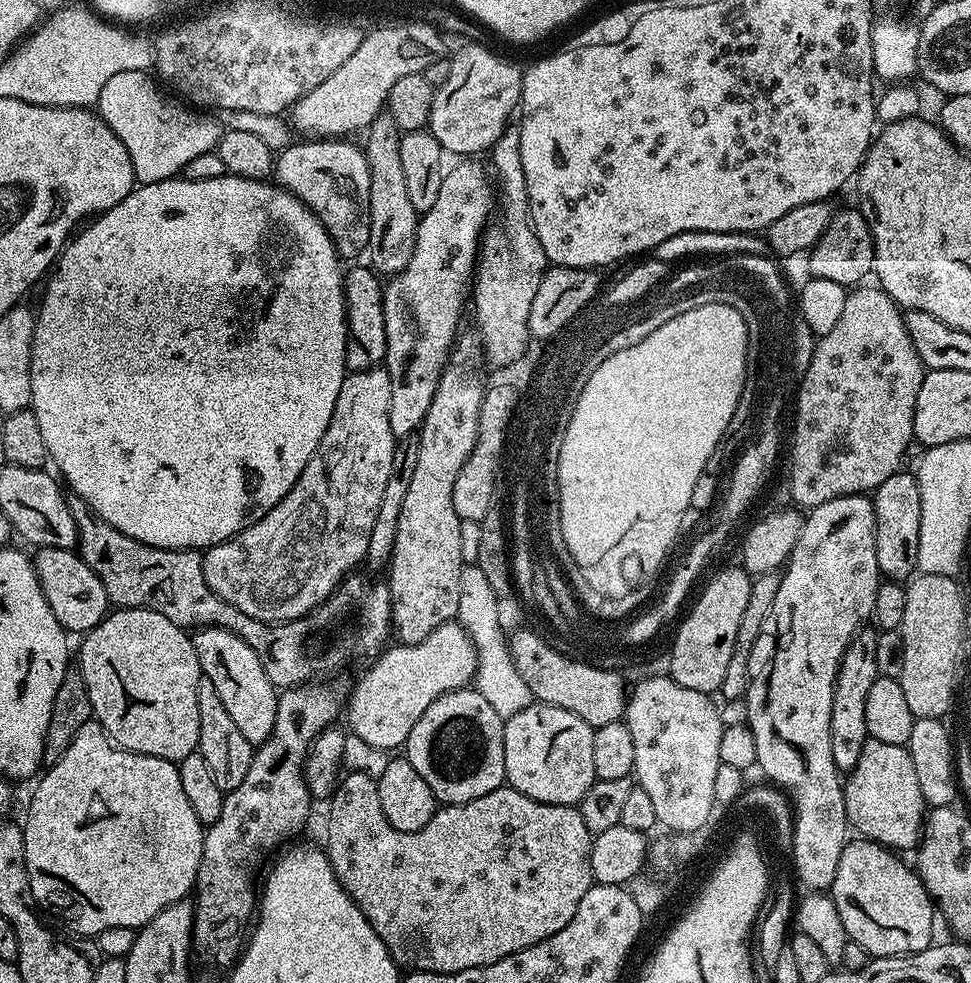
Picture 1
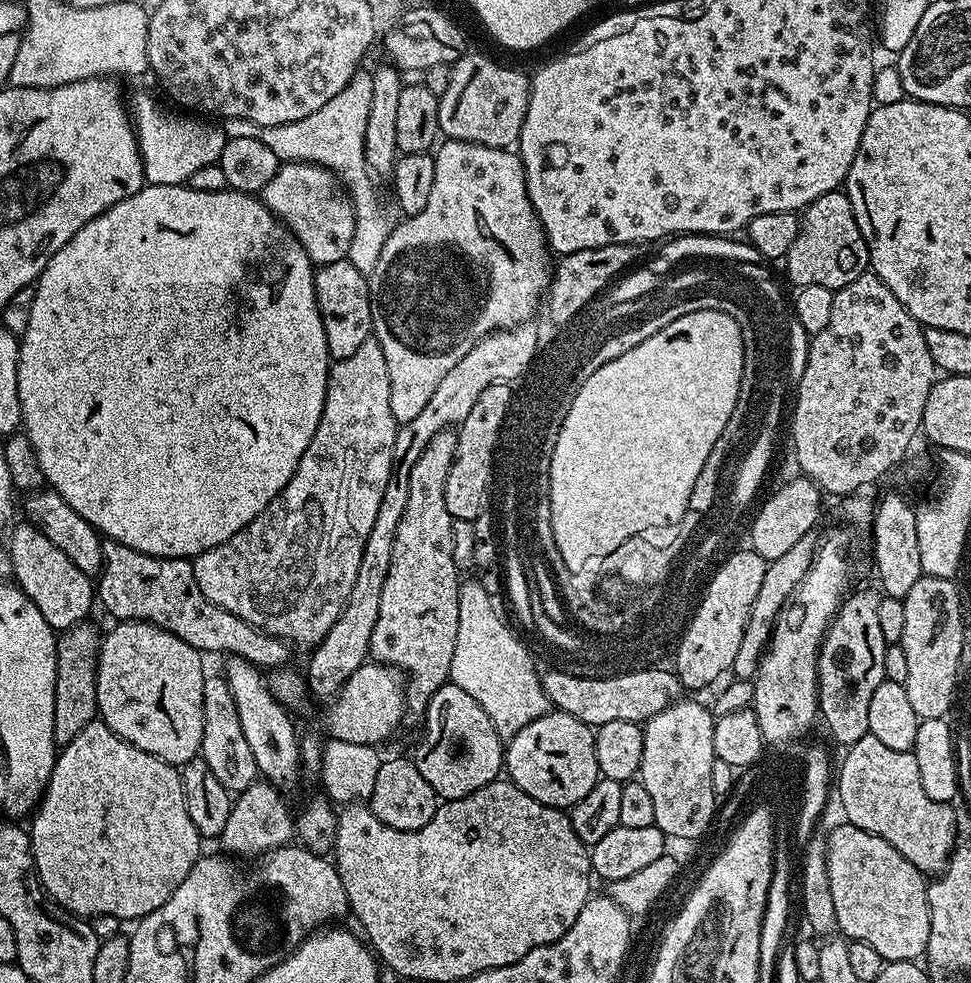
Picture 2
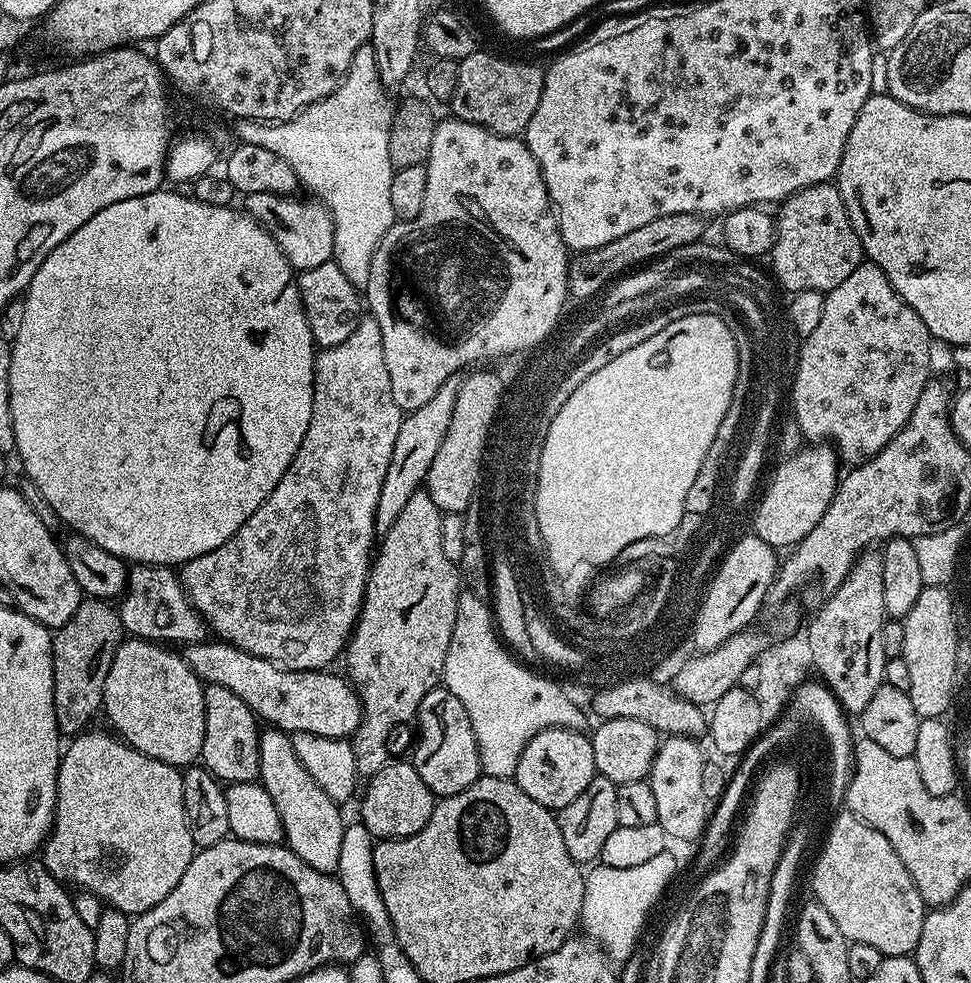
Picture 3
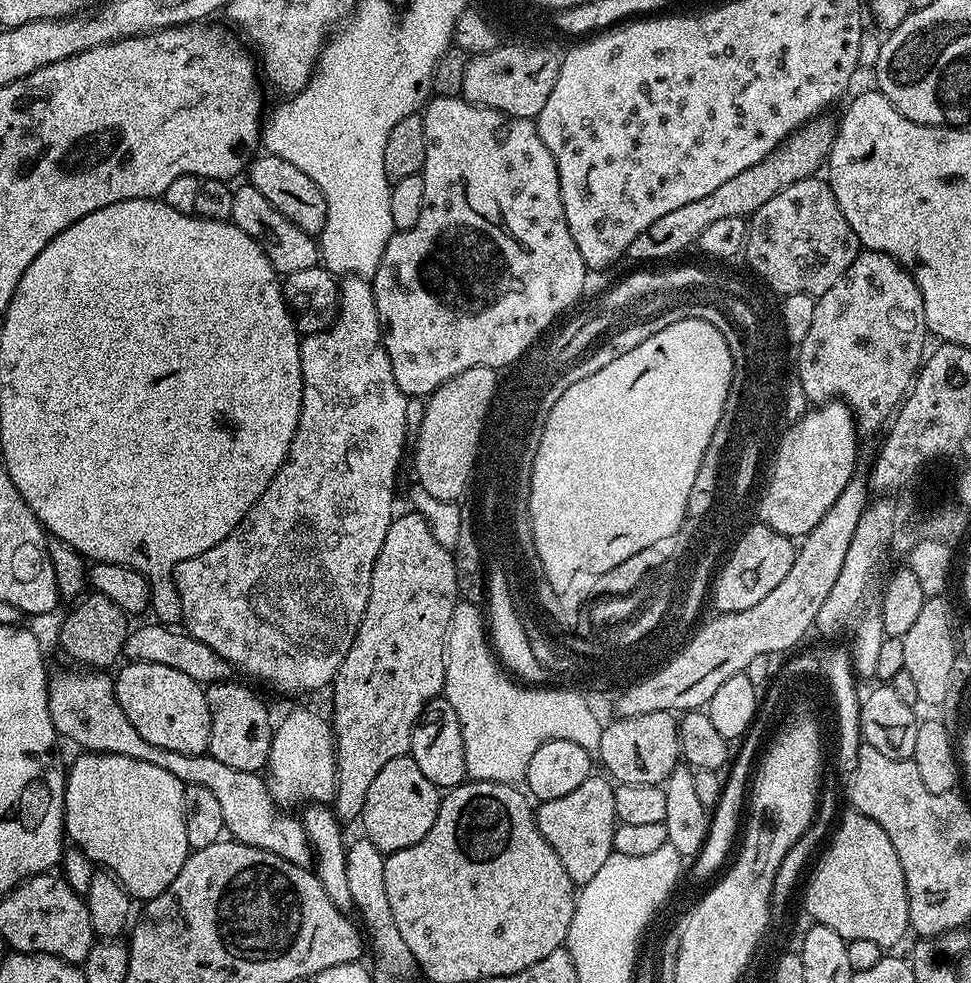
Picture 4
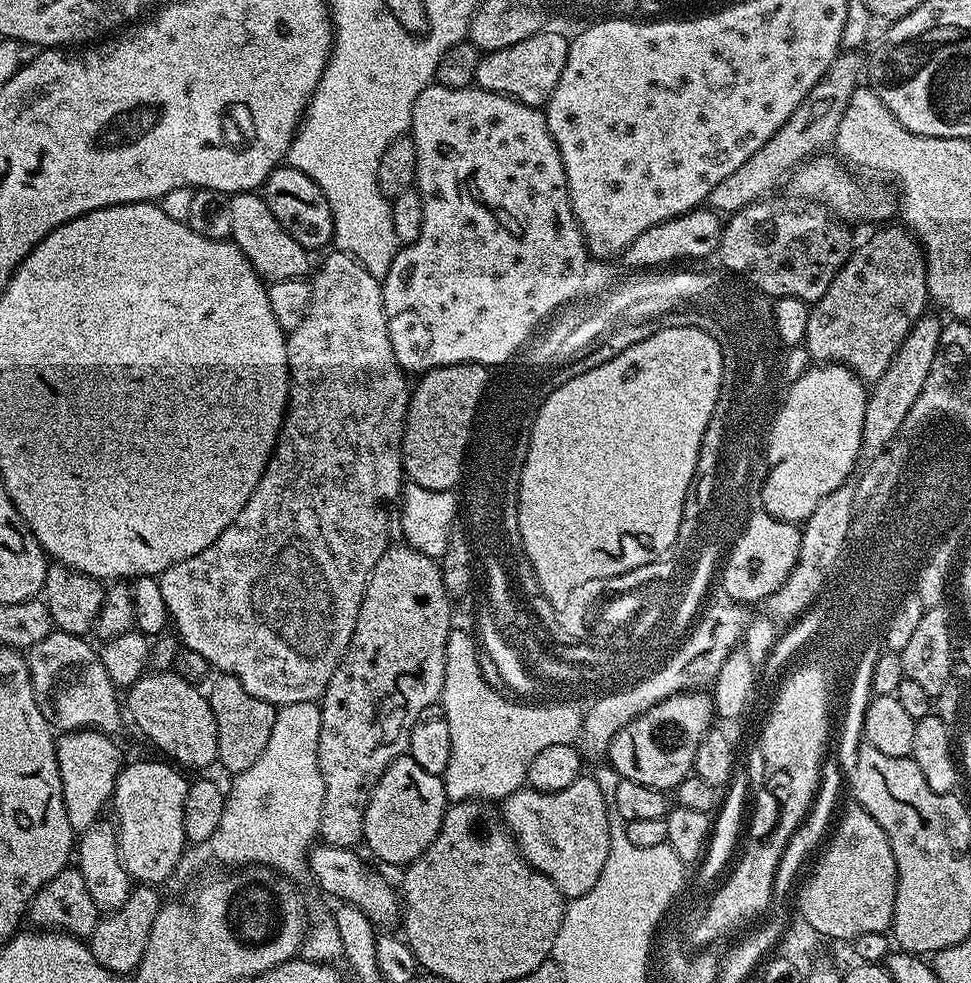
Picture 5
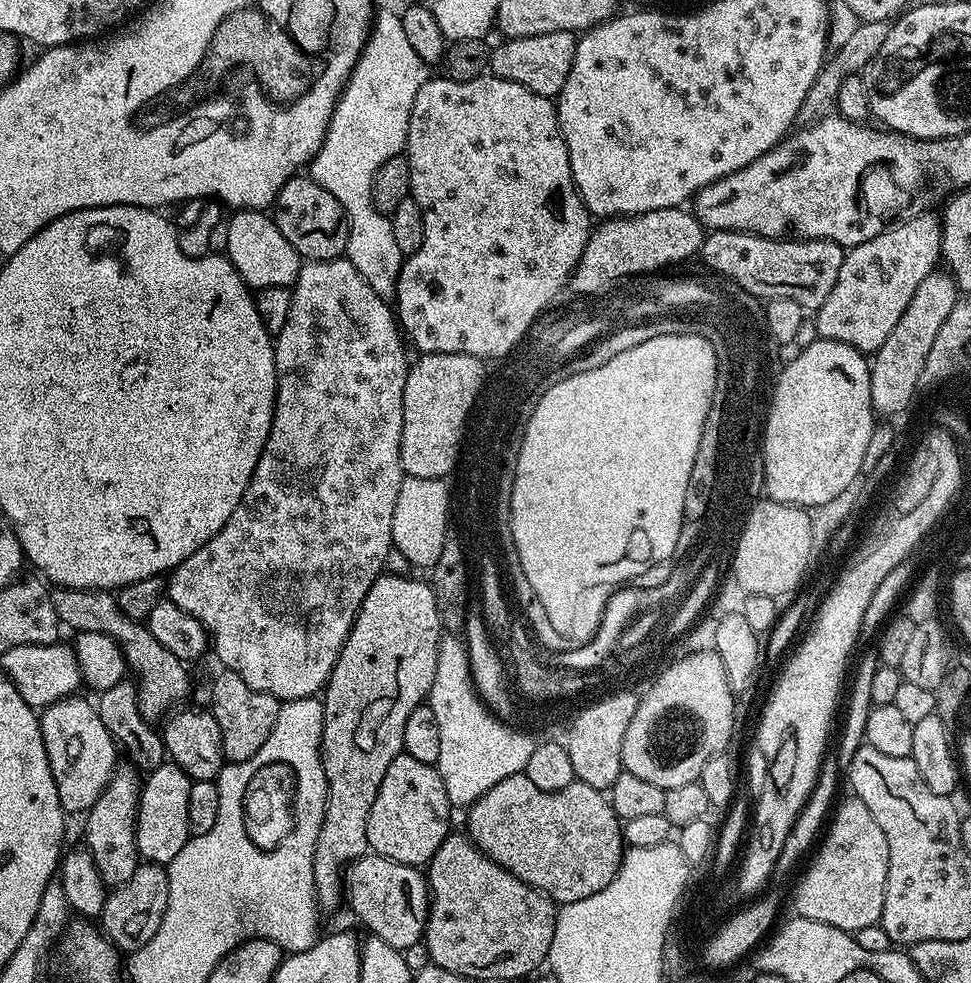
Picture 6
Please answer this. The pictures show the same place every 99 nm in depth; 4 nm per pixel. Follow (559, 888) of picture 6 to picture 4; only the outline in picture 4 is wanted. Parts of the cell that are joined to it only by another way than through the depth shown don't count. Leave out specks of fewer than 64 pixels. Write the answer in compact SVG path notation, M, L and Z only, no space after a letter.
M593 774L578 786L578 790L570 790L563 798L543 801L535 809L536 825L550 842L554 854L562 858L562 866L566 866L566 874L578 886L583 886L598 874L598 870L606 863L606 858L613 854L614 830L617 826L614 810L614 784L607 775Z

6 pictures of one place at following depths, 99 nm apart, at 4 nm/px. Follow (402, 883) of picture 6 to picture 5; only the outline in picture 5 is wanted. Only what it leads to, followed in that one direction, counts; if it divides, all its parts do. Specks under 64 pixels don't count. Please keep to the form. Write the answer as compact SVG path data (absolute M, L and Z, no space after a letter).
M323 842L317 843L308 854L308 872L316 879L316 884L324 892L329 892L335 899L358 906L368 915L373 925L392 924L401 919L402 900L397 889L384 876L379 876L374 869L359 856L359 851L351 848L339 848Z

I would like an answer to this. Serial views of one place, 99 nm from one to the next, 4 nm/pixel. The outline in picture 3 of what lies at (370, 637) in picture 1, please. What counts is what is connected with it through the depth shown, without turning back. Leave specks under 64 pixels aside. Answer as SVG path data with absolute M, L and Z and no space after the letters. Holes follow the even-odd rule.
M133 564L128 570L128 586L118 600L120 621L125 633L138 640L199 644L209 635L204 617L193 606L188 591L171 567L158 564ZM205 635L205 636L204 636ZM170 640L170 641L168 641Z

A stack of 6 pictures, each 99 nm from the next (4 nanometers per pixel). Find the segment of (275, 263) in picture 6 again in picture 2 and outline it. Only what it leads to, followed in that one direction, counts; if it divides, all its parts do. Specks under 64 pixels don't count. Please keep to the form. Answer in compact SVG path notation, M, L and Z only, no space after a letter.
M281 163L279 170L266 182L259 198L270 211L302 242L313 265L347 260L350 242L354 242L356 211L340 177L321 164Z

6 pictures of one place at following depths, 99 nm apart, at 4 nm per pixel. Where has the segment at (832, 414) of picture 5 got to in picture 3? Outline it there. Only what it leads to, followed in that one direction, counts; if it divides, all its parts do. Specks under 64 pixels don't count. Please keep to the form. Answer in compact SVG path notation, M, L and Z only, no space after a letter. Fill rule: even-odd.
M808 446L801 452L796 452L785 464L776 468L760 505L755 505L755 516L751 529L756 532L762 542L777 550L791 550L814 530L814 526L822 523L822 514L830 506L836 493L838 472L836 464L838 457L831 447ZM784 548L784 549L783 549Z

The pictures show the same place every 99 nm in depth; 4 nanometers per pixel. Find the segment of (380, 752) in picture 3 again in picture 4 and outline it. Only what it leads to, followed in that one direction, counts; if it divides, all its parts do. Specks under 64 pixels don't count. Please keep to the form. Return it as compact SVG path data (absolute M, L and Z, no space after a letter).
M407 510L395 517L386 530L386 539L382 542L382 550L378 550L378 558L374 562L374 574L370 578L370 598L366 602L366 614L362 614L362 622L358 626L358 634L346 654L342 658L342 666L338 666L336 678L330 685L332 692L332 716L330 723L332 725L332 736L336 740L336 796L330 805L333 812L336 813L337 820L347 822L359 821L362 810L366 806L366 790L370 790L370 782L374 782L374 777L378 775L378 770L386 766L394 758L405 755L412 747L412 727L416 724L416 719L422 714L422 710L430 700L435 700L444 691L444 643L446 642L446 630L450 626L450 614L454 614L454 606L458 602L458 593L456 590L456 571L454 570L454 558L451 551L444 548L434 538L426 518L418 514L415 510Z

